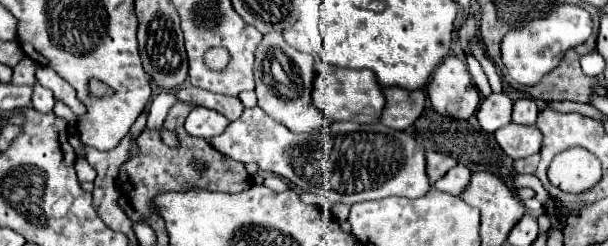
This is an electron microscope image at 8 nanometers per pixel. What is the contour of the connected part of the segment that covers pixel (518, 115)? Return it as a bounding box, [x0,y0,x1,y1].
[512,97,538,125]

